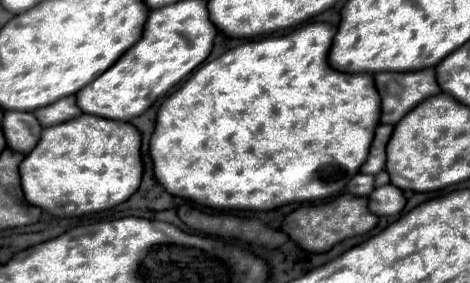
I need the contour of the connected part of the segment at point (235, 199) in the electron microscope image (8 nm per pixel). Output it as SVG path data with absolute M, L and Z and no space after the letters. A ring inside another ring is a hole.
M304 23L286 35L270 35L260 41L250 41L238 45L218 59L202 65L196 73L192 73L178 91L164 99L158 109L156 131L150 141L150 155L154 161L154 171L162 187L178 197L192 199L198 205L206 205L212 209L242 209L242 211L268 211L286 203L308 203L322 201L342 193L348 181L360 171L368 157L368 149L374 137L374 131L380 123L380 95L374 83L374 75L370 73L342 73L328 65L328 51L332 39L336 35L336 25L332 23Z

